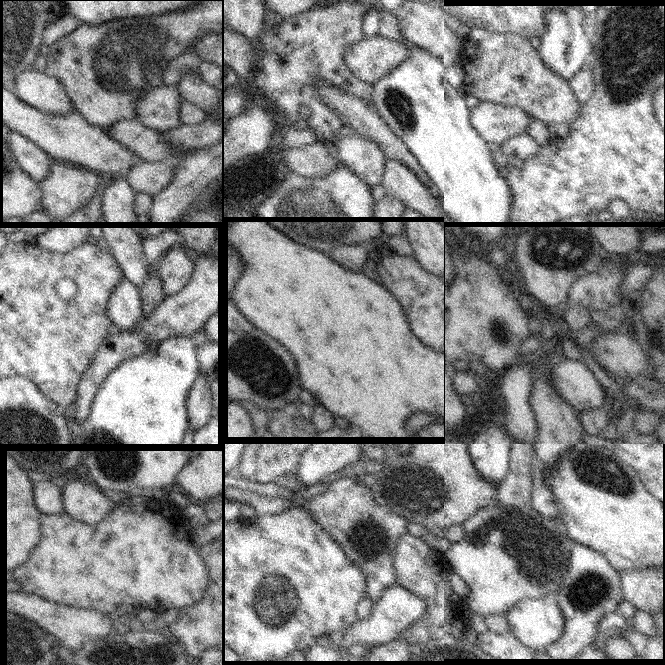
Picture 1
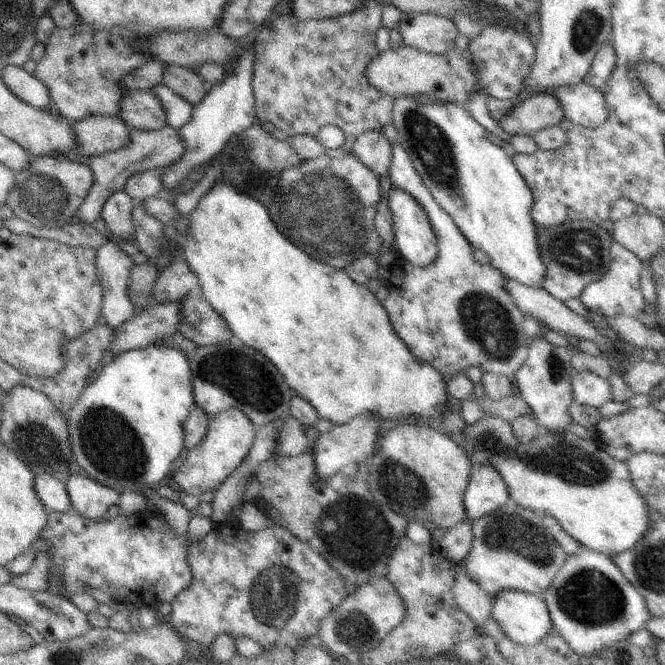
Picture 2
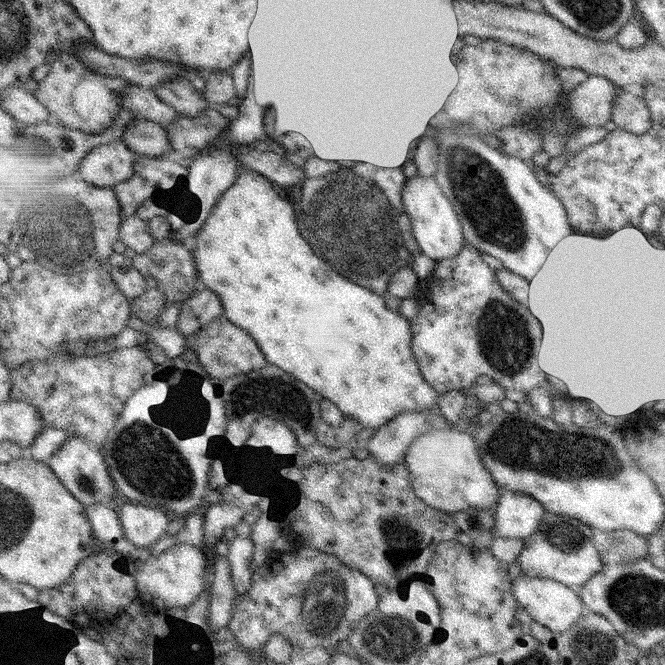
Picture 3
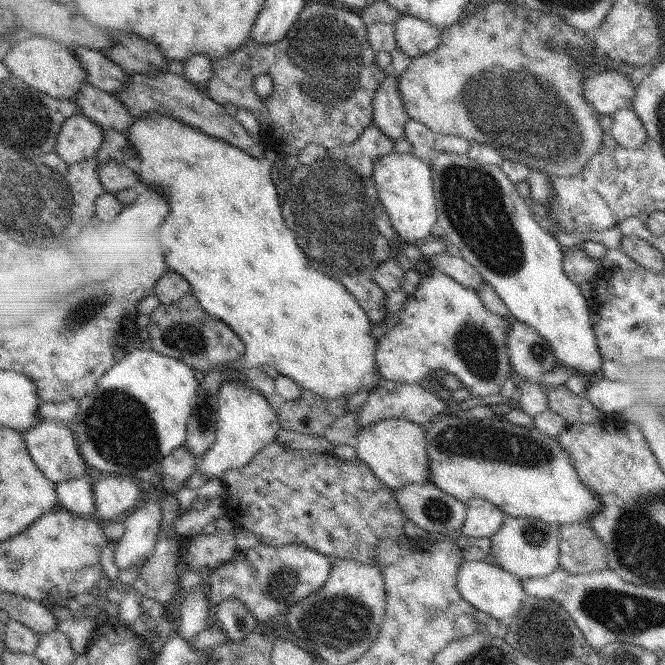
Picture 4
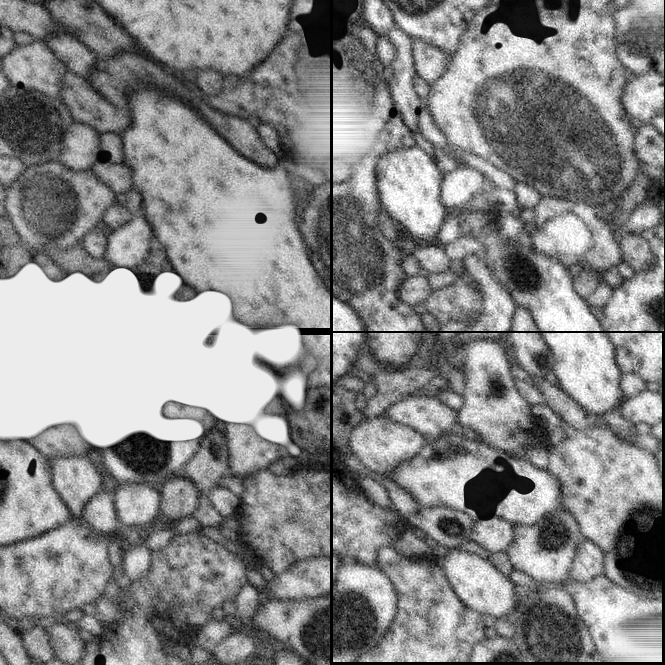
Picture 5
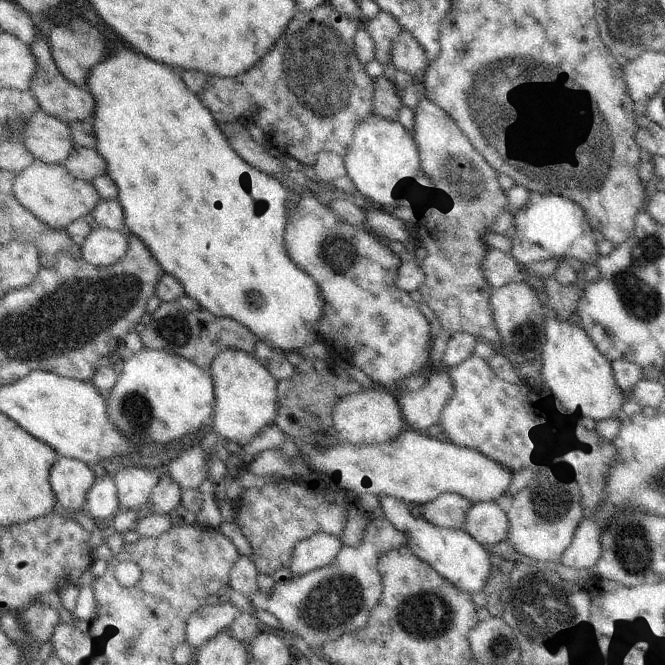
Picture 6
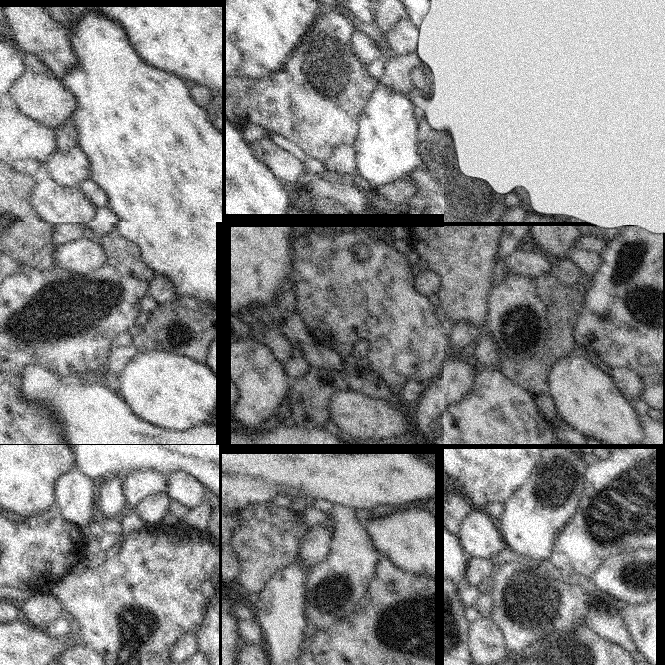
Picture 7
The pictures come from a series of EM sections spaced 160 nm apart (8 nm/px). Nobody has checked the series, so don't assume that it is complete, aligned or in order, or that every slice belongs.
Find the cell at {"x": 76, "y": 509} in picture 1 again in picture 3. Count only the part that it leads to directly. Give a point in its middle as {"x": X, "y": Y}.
{"x": 144, "y": 526}

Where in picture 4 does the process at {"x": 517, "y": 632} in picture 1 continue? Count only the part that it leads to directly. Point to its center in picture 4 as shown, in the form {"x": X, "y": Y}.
{"x": 492, "y": 589}

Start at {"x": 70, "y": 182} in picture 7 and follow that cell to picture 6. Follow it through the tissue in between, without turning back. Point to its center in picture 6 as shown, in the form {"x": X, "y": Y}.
{"x": 86, "y": 164}

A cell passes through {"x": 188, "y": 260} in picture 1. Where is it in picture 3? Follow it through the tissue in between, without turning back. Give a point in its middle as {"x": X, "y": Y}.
{"x": 203, "y": 308}

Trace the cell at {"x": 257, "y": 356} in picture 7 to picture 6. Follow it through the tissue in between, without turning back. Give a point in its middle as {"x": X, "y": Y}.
{"x": 246, "y": 399}

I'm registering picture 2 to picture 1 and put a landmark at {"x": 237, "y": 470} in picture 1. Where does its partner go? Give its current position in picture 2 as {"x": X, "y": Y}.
{"x": 234, "y": 474}

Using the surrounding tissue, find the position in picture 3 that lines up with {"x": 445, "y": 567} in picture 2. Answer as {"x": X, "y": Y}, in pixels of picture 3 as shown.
{"x": 488, "y": 573}

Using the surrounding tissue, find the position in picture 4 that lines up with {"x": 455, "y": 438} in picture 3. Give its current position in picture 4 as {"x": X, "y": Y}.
{"x": 420, "y": 430}

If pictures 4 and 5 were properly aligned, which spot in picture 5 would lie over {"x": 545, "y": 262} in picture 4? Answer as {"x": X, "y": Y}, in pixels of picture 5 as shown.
{"x": 559, "y": 276}

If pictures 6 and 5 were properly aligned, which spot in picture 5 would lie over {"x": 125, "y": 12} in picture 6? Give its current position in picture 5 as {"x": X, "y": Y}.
{"x": 139, "y": 19}

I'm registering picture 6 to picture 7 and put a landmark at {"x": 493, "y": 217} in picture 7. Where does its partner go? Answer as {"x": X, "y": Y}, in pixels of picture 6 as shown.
{"x": 502, "y": 210}

